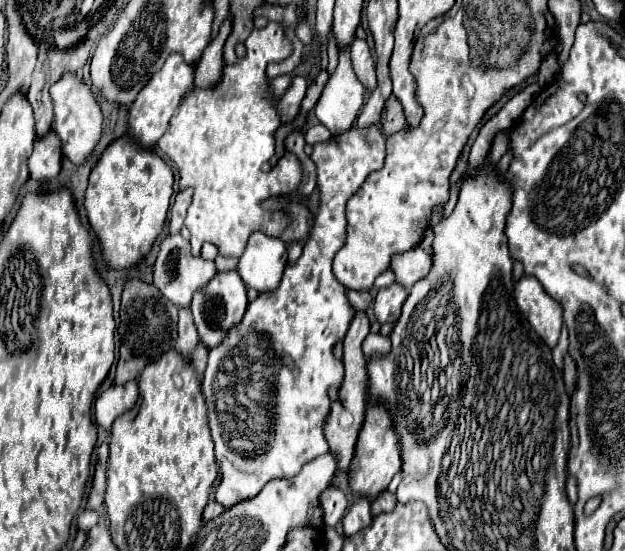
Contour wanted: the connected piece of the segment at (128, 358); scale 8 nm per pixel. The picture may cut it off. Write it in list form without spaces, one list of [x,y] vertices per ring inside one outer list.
[[[139,279],[125,283],[123,299],[121,299],[121,321],[117,327],[119,341],[123,343],[117,363],[117,373],[115,373],[117,385],[125,385],[127,381],[137,379],[145,369],[147,361],[153,363],[165,351],[173,349],[177,339],[177,311],[179,311],[177,305],[167,301],[155,285]]]

